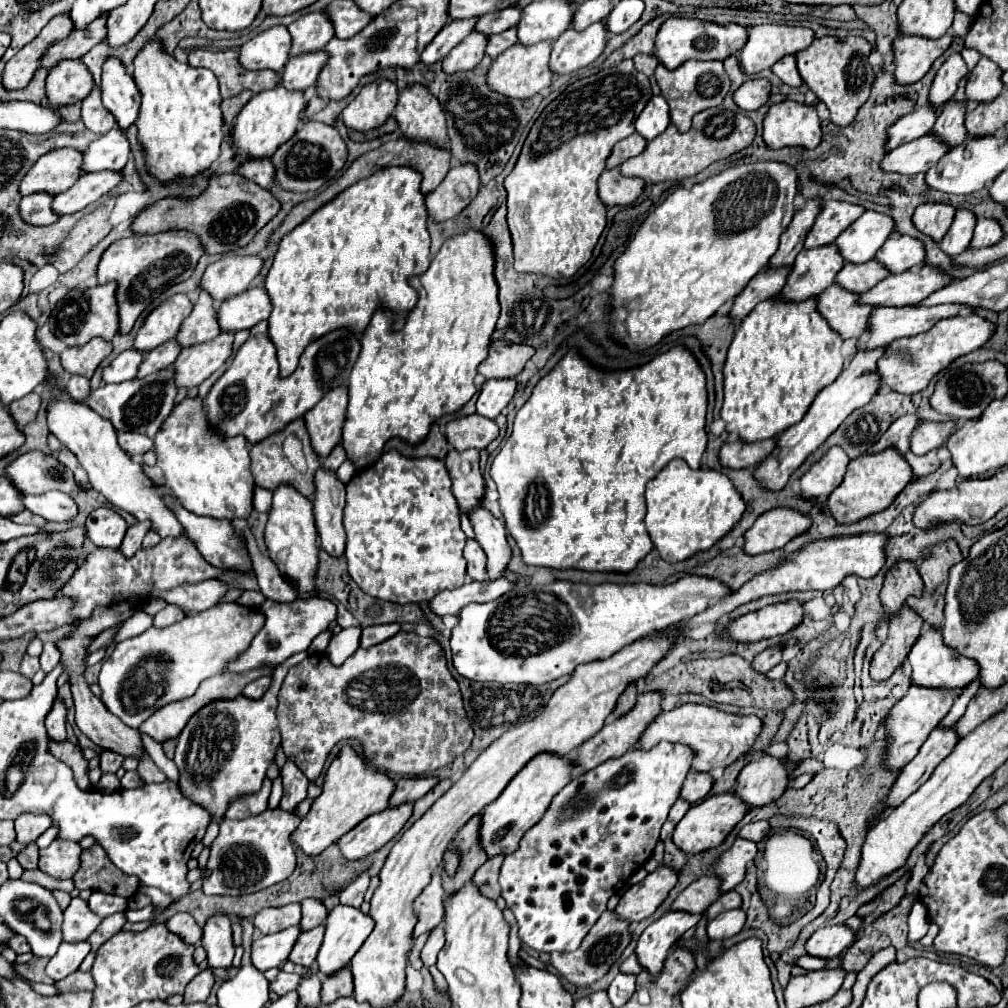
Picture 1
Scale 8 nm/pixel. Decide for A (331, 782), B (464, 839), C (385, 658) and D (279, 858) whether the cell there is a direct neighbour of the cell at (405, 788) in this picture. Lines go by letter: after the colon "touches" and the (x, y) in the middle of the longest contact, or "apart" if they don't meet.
A: touches (390, 794)
B: apart
C: touches (417, 776)
D: apart

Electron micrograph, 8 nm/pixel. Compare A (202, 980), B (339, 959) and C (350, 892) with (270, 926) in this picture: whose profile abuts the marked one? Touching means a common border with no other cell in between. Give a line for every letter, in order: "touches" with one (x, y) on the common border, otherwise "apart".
A: apart
B: apart
C: apart

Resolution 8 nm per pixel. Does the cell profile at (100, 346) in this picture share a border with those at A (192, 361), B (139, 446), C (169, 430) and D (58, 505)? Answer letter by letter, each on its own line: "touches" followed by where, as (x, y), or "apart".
A: apart
B: apart
C: apart
D: apart

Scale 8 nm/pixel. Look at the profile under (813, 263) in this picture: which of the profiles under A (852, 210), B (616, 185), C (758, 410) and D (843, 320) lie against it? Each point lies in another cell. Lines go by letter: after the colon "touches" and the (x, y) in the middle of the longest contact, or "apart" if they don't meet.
A: touches (819, 245)
B: apart
C: touches (796, 301)
D: touches (826, 288)

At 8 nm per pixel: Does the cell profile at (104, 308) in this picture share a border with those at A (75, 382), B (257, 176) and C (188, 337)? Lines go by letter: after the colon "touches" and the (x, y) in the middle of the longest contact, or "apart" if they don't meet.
A: apart
B: apart
C: apart

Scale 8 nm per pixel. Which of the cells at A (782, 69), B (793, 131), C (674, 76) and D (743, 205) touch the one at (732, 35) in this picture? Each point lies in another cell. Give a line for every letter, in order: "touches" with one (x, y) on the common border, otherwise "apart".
A: apart
B: apart
C: touches (687, 61)
D: apart

